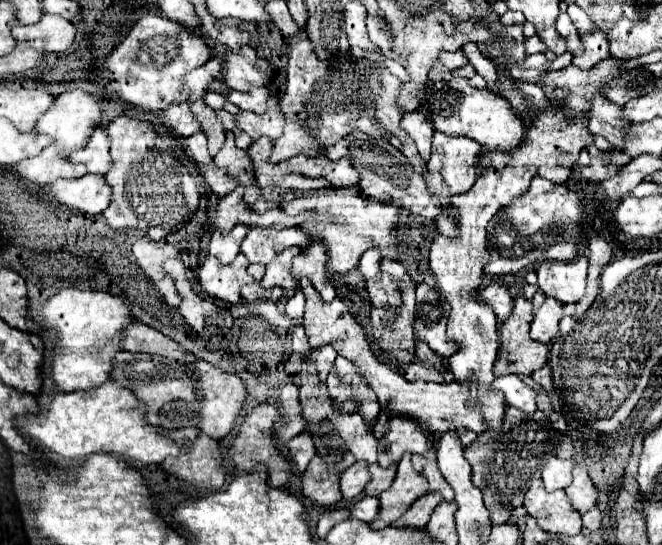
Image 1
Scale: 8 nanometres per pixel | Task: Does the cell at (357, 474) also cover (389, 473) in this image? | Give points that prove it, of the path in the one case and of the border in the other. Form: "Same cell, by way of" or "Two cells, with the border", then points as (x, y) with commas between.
Two cells, with the border (364, 495), (365, 486), (367, 485), (367, 482), (369, 482), (369, 480), (371, 479), (371, 475), (368, 469), (369, 466)

